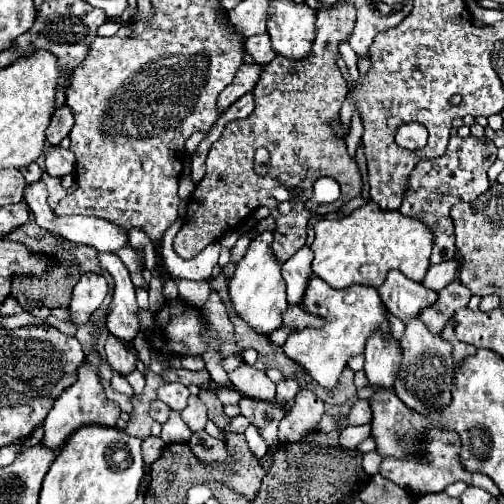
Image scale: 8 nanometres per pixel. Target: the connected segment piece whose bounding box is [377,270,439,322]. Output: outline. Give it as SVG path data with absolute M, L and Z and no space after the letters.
M391 270L385 278L385 282L377 290L379 290L379 296L385 302L387 310L403 322L417 318L421 314L421 310L425 310L427 306L431 306L439 300L437 292L427 290L423 284L409 280L399 270Z

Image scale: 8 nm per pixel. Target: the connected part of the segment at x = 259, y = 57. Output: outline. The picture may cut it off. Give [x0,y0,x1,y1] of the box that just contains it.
[245,34,277,66]

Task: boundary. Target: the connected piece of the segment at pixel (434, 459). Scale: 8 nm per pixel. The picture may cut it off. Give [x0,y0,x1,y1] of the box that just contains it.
[381,430,501,498]

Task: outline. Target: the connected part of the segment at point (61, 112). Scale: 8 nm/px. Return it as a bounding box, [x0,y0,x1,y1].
[47,106,75,144]

